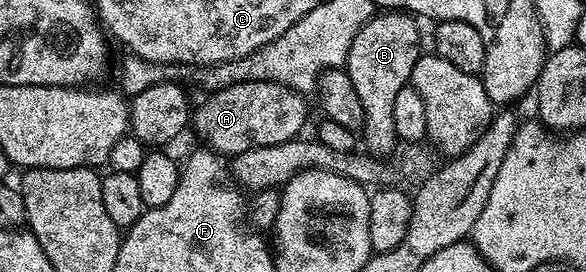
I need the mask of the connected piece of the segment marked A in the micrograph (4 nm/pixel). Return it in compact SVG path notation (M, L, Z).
M239 82L210 93L205 99L206 102L198 110L196 107L191 122L194 127L197 125L197 134L205 141L202 143L222 156L236 156L247 152L253 146L274 146L294 141L309 118L309 106L305 103L306 95L279 83Z

